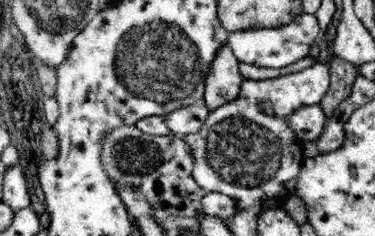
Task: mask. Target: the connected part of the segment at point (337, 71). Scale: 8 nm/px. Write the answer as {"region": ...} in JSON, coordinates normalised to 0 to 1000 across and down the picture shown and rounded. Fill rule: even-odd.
{"region":[[[904,242],[872,246],[883,343],[875,394],[851,428],[867,492],[883,496],[893,462],[939,394],[939,360],[955,318],[952,288]]]}

